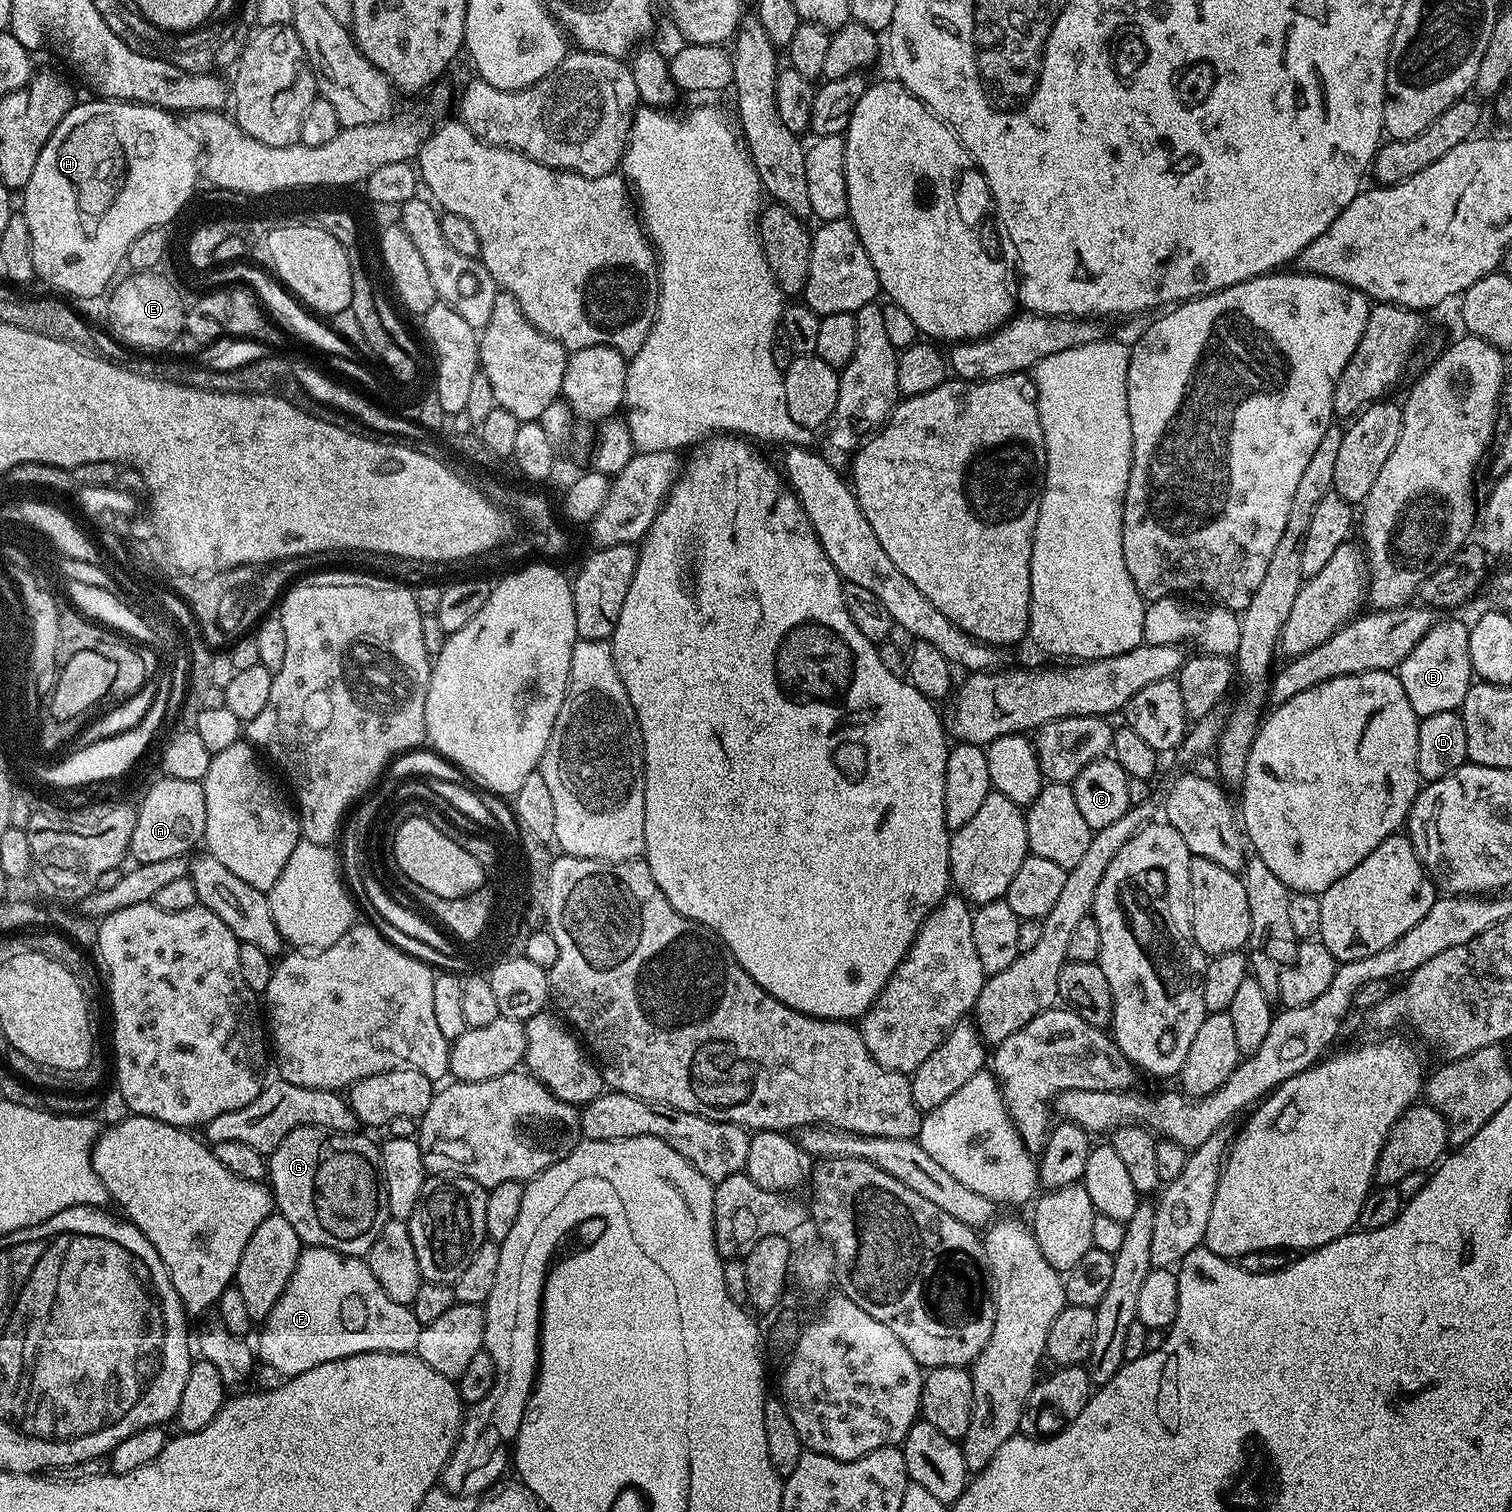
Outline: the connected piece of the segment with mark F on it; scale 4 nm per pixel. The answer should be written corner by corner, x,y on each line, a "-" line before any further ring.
308,1246
301,1251
298,1262
294,1266
294,1274
290,1274
290,1282
286,1282
286,1290
282,1294
282,1298
278,1298
274,1310
270,1310
270,1314
263,1320
261,1328
264,1329
260,1332
260,1341
254,1344
254,1352
258,1357
259,1363
261,1360
266,1367
273,1368
280,1375
280,1378
287,1378
302,1374
306,1370
314,1370
314,1366
322,1366
322,1362
334,1362
338,1358
350,1358
354,1354
366,1354
367,1352
412,1352
418,1342
418,1334
421,1327
418,1318
414,1318
409,1305
394,1302
394,1298
386,1298
386,1290
382,1290
382,1286
378,1286
378,1278
374,1278
367,1259
359,1256
343,1256
341,1252
335,1252
329,1248

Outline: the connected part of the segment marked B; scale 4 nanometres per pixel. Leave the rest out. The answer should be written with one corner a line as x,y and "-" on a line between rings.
1437,619
1422,642
1418,642
1400,664
1398,675
1402,690
1406,690
1406,698
1410,698
1416,717
1455,712
1464,707
1468,689
1474,683
1468,629
1469,625
1460,620

